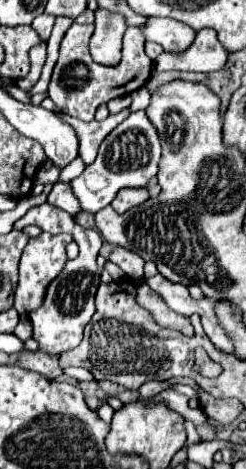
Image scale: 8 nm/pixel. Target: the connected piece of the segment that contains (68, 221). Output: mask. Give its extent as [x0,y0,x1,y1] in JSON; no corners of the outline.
[16,203,102,355]

